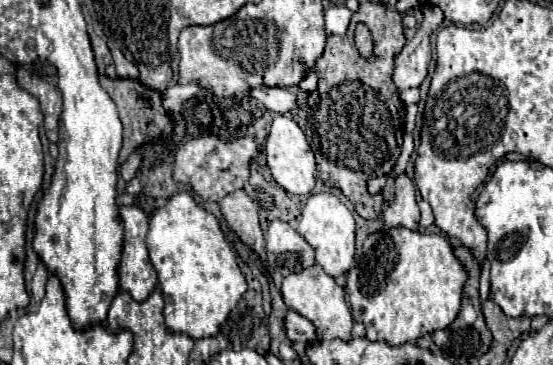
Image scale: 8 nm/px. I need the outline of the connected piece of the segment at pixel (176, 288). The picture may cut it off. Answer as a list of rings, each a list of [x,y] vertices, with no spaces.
[[[179,192],[153,212],[147,248],[159,276],[159,288],[165,296],[167,328],[185,332],[191,338],[215,336],[221,322],[247,290],[245,278],[237,266],[237,254],[227,242],[219,220],[199,206],[189,192]]]

